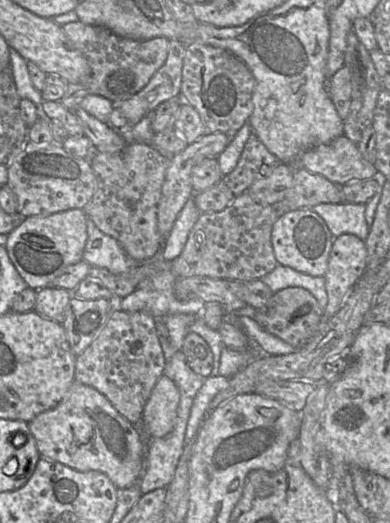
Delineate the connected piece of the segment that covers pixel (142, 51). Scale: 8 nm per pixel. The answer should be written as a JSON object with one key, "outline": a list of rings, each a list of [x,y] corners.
{"outline":[[[80,21],[66,23],[62,29],[71,43],[84,54],[90,66],[89,75],[78,83],[68,83],[63,98],[59,100],[73,112],[87,95],[100,95],[113,103],[132,97],[147,85],[168,56],[170,40],[165,37],[134,40],[121,37],[106,27]]]}

